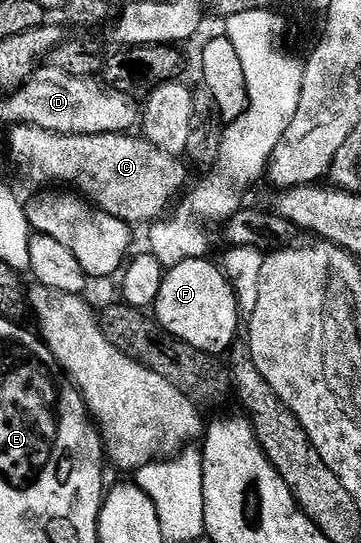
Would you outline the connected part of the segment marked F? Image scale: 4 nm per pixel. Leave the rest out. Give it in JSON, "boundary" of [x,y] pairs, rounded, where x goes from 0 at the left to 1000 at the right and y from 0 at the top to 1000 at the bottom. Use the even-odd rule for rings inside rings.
{"boundary":[[[526,475],[457,499],[427,562],[427,587],[482,622],[609,659],[657,632],[654,617],[662,611],[668,617],[670,576],[654,536],[612,488],[582,481],[576,475]]]}

